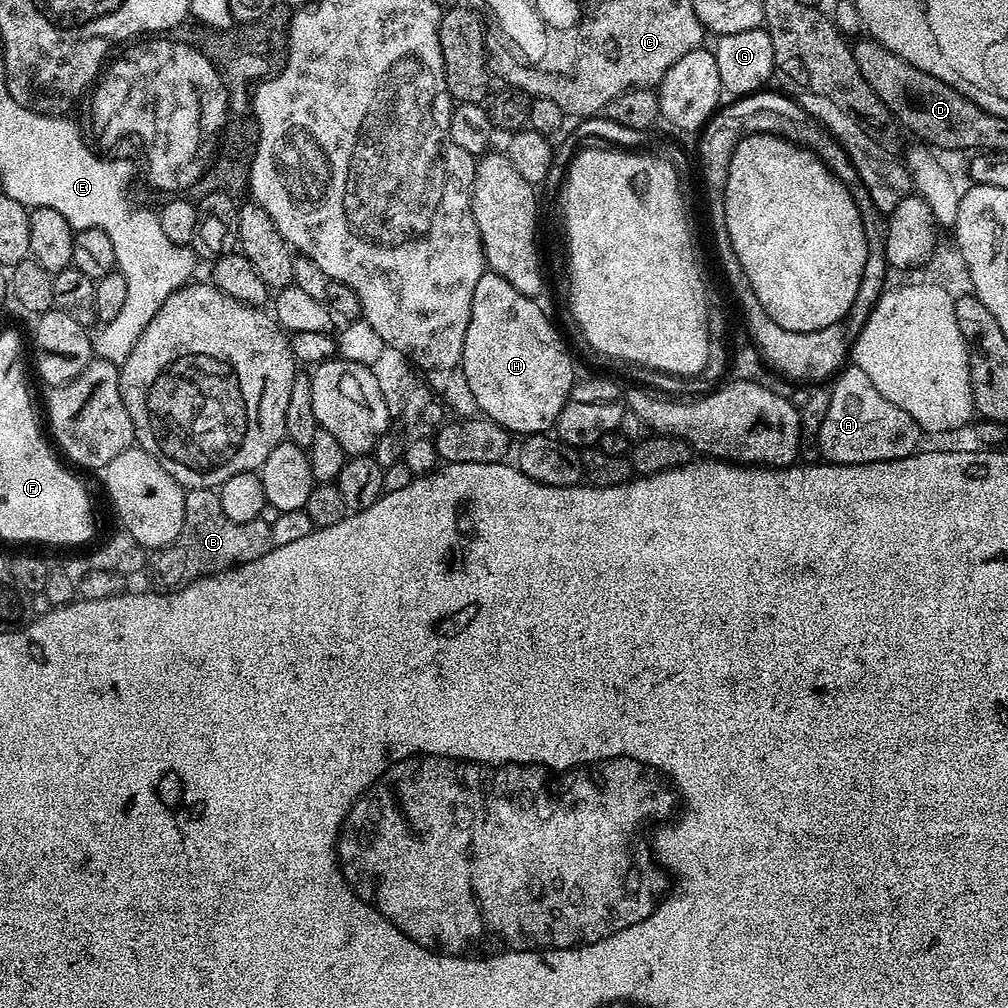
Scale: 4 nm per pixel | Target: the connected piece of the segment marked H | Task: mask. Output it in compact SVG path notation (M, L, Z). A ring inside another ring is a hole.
M486 270L474 286L474 302L470 306L470 326L466 326L466 342L459 367L470 382L470 391L478 401L480 412L487 419L500 424L510 434L521 432L521 437L547 433L555 429L556 419L566 406L573 384L577 383L572 356L560 337L560 332L548 321L548 316L536 305L533 297L522 294L496 272Z

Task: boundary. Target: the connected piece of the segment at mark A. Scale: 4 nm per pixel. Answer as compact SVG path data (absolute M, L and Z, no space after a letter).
M848 366L835 377L831 385L832 397L830 398L830 410L826 418L822 418L820 433L816 443L820 446L821 457L830 464L869 464L870 462L886 462L887 460L901 460L912 456L921 447L920 436L922 430L894 402L882 398L862 374L854 366Z

